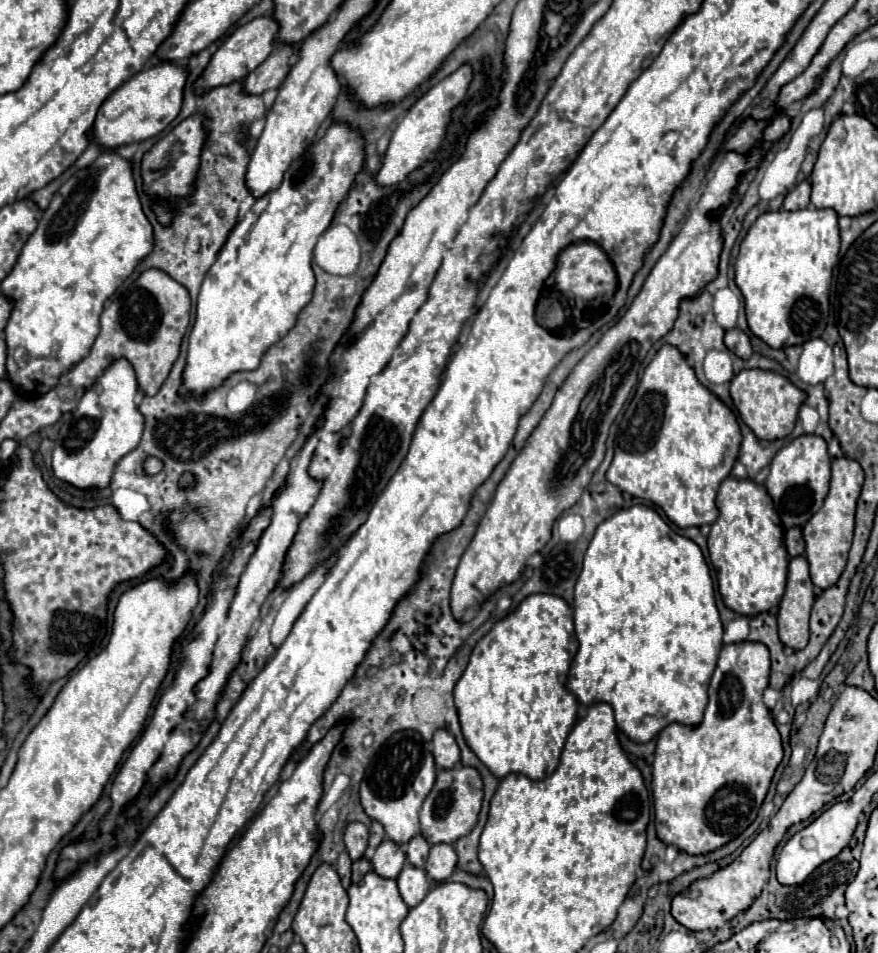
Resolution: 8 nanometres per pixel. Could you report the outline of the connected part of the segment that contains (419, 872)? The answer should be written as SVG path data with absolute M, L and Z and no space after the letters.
M408 862L404 864L402 872L396 878L400 896L408 908L414 908L430 890L430 880L422 868L414 868Z

